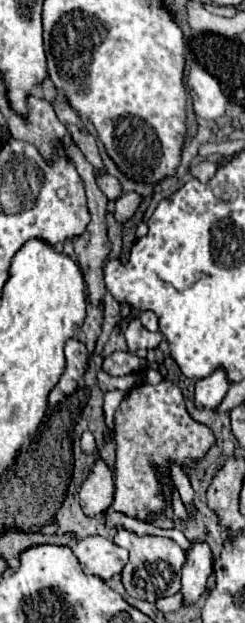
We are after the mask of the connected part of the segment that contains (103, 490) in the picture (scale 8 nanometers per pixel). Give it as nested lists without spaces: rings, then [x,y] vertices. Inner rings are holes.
[[[98,458],[80,486],[80,504],[88,516],[94,516],[102,514],[112,504],[112,500],[114,500],[112,468],[108,466],[106,460]]]

